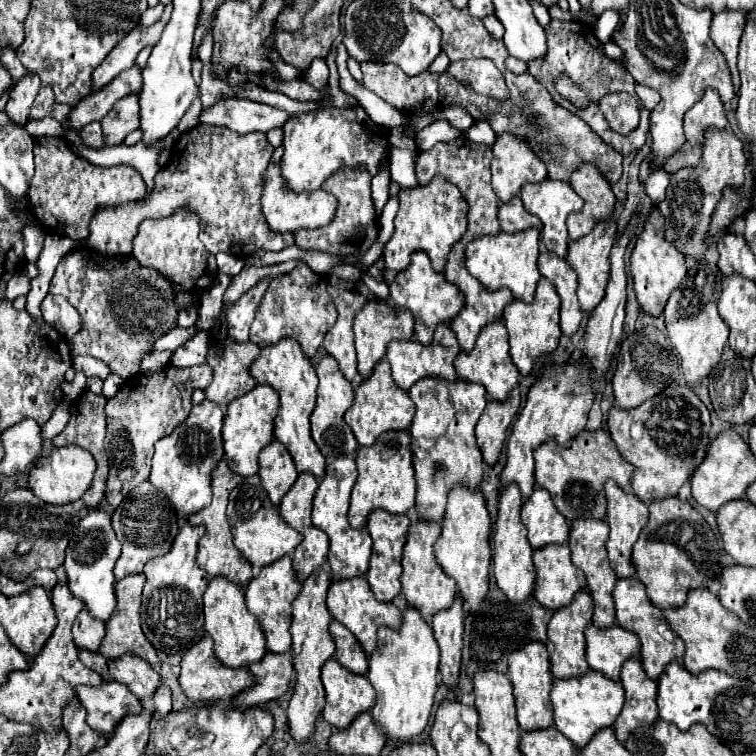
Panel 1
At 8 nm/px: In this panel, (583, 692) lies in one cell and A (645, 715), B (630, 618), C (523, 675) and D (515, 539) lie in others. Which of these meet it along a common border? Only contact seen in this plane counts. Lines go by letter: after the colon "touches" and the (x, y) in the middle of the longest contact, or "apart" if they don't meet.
A: touches (623, 703)
B: apart
C: touches (551, 702)
D: apart

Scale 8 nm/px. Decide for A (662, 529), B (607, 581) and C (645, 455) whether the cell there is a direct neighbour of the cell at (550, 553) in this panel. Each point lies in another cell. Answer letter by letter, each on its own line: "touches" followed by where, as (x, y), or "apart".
A: apart
B: touches (576, 566)
C: apart

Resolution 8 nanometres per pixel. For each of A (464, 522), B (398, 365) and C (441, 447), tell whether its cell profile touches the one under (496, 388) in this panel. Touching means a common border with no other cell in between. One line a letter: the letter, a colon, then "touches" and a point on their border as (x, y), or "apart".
A: apart
B: touches (454, 365)
C: touches (478, 383)

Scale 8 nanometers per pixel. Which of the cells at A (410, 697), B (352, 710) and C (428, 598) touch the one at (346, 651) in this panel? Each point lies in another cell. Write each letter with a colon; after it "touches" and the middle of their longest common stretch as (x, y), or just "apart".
A: touches (367, 665)
B: touches (346, 667)
C: apart

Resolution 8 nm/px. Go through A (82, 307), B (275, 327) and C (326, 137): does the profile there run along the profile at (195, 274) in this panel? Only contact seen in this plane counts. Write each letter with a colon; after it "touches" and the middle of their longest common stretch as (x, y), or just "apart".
A: touches (153, 268)
B: apart
C: apart

